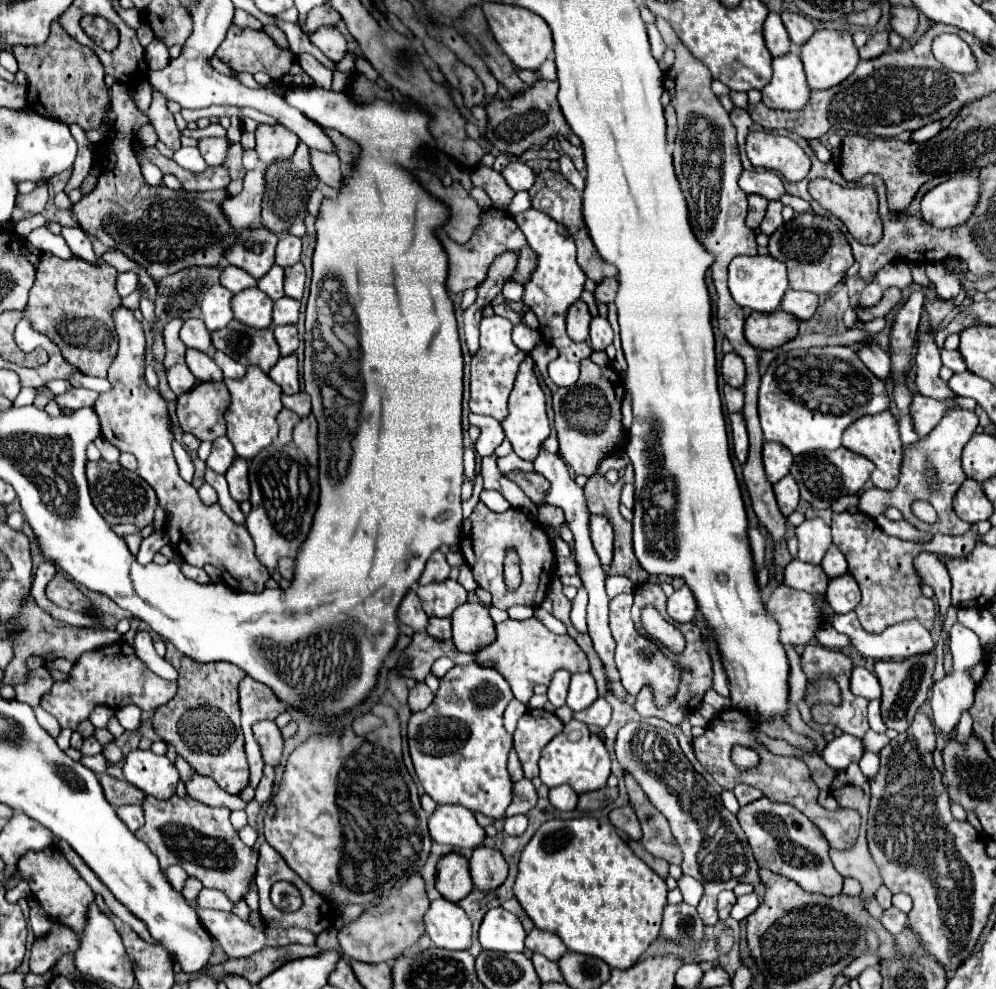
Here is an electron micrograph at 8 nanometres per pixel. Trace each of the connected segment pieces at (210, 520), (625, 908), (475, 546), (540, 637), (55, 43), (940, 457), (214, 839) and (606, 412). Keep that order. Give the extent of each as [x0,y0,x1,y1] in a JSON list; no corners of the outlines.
[[94,307,270,593],[514,817,666,969],[460,503,554,609],[478,617,590,705],[14,21,110,131],[858,407,978,535],[134,795,258,903],[530,343,626,477]]

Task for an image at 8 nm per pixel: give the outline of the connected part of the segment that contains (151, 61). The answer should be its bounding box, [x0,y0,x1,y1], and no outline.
[146,37,170,71]

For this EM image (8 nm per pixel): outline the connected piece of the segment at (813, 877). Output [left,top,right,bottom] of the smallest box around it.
[738,797,842,897]

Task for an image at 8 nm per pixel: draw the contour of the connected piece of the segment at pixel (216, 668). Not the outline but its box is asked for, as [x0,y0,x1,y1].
[152,645,248,795]

